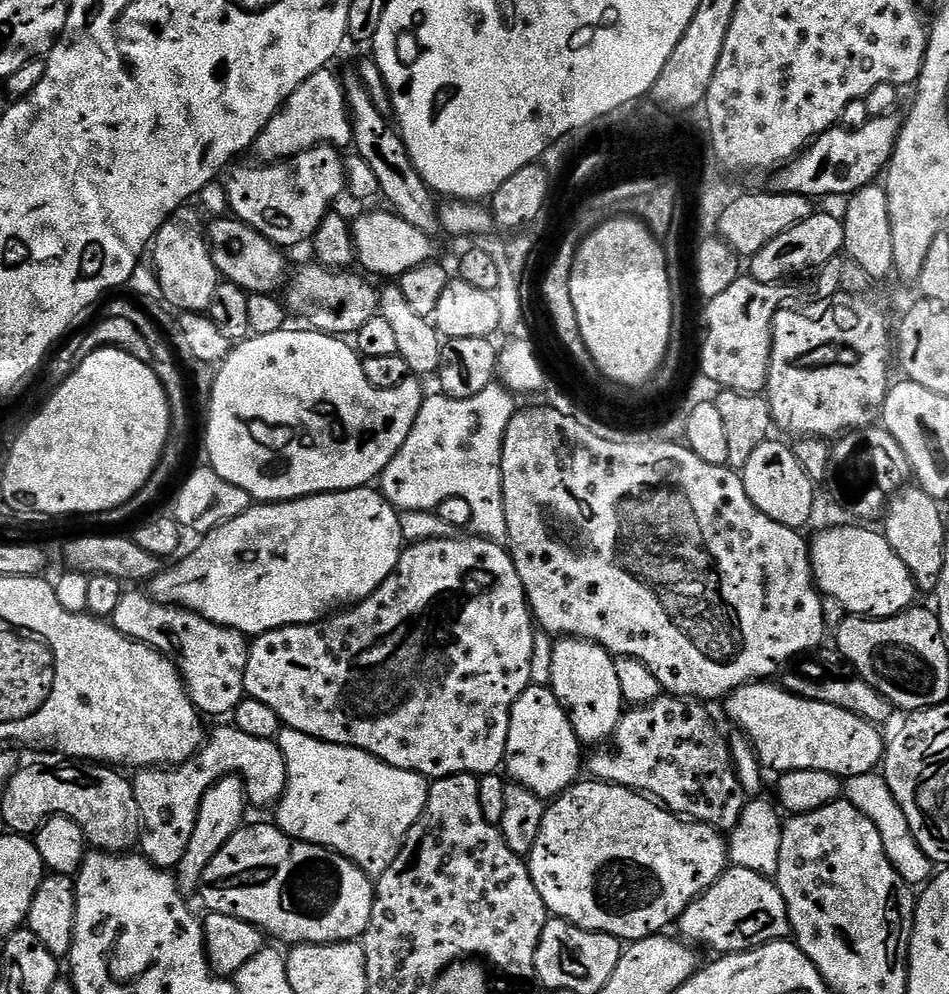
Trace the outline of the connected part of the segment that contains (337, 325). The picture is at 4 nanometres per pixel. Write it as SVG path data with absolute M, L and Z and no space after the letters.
M309 262L305 268L291 273L286 287L282 292L282 303L289 313L309 320L311 327L318 332L326 332L329 336L341 338L351 337L370 318L378 314L378 292L371 288L365 277L351 276L348 270L331 270L321 268L315 262Z

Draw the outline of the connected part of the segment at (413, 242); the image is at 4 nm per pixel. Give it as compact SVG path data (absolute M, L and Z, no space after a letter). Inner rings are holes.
M383 211L368 212L365 216L351 221L352 242L356 247L356 259L359 267L364 267L365 273L373 272L376 276L388 276L384 278L399 278L414 271L421 264L429 263L433 259L433 237L410 226L410 222L406 222L395 212Z

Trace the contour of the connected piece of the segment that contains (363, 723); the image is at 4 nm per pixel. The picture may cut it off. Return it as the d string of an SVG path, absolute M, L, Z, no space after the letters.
M468 534L453 535L451 540L417 540L409 543L390 578L386 578L386 582L382 582L382 586L378 586L370 598L319 624L293 624L290 628L279 628L255 637L248 650L245 693L253 700L266 702L266 706L278 714L283 727L302 730L302 734L310 734L338 746L357 748L377 756L390 766L419 772L425 778L441 780L463 772L478 777L495 773L504 763L514 702L518 702L520 695L532 684L530 662L537 629L534 627L532 609L528 606L522 578L518 578L518 570L512 561L512 553L503 543L485 540L483 536L475 534L464 535Z

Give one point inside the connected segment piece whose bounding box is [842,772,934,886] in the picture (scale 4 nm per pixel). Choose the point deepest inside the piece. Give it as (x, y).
(870, 792)

